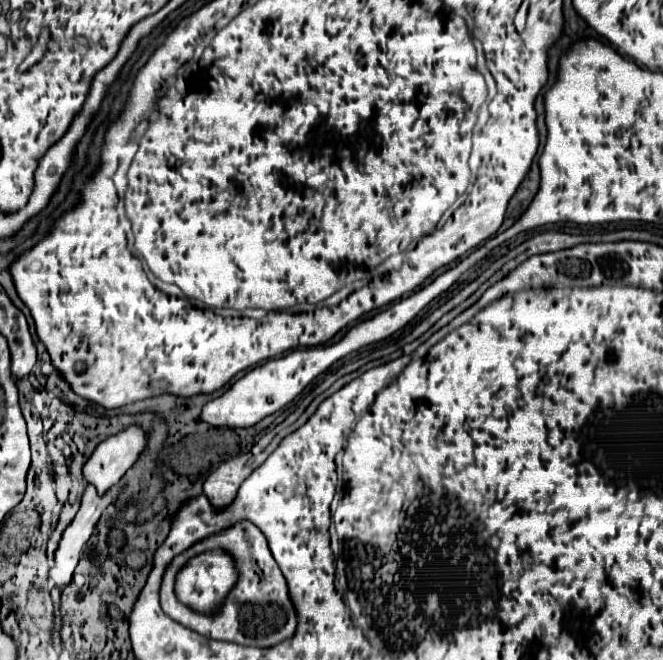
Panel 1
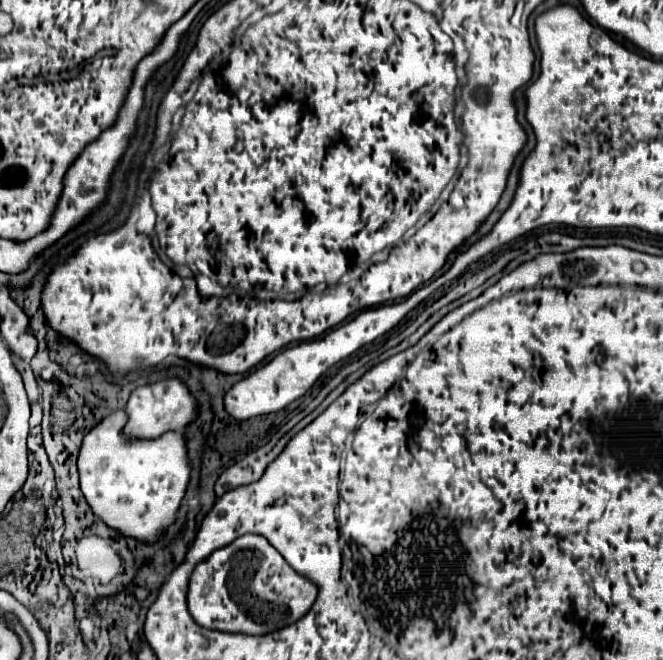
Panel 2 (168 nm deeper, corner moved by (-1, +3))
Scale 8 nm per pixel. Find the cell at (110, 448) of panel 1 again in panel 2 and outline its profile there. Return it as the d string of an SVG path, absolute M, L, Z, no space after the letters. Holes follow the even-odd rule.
M164 380L152 386L142 386L132 392L128 404L126 404L126 426L122 430L128 438L158 438L170 430L182 430L188 422L196 416L196 404L194 398L188 394L186 386L180 380Z

